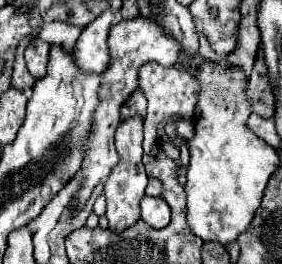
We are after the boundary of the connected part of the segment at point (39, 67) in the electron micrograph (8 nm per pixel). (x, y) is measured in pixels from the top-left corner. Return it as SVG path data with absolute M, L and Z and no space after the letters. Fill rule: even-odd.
M39 37L33 39L25 49L27 69L35 79L41 79L45 75L45 67L47 67L47 61L49 61L49 49L51 49L51 45L41 41Z

